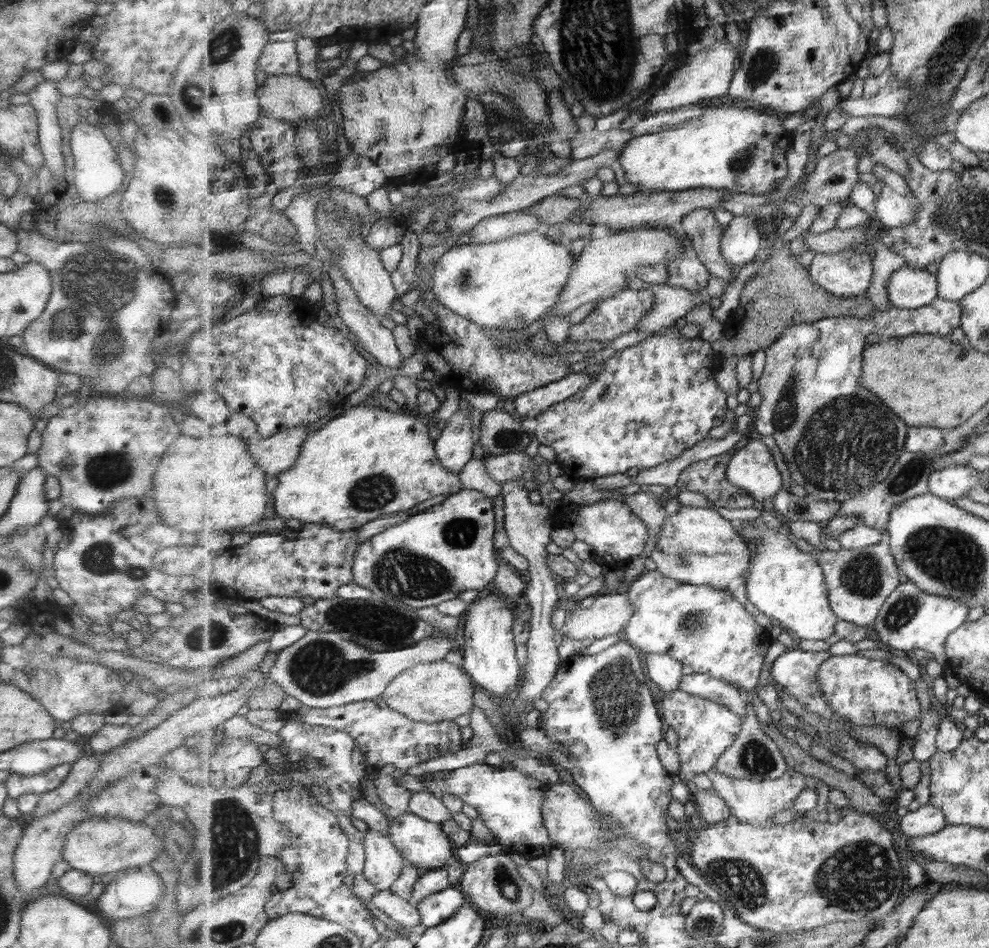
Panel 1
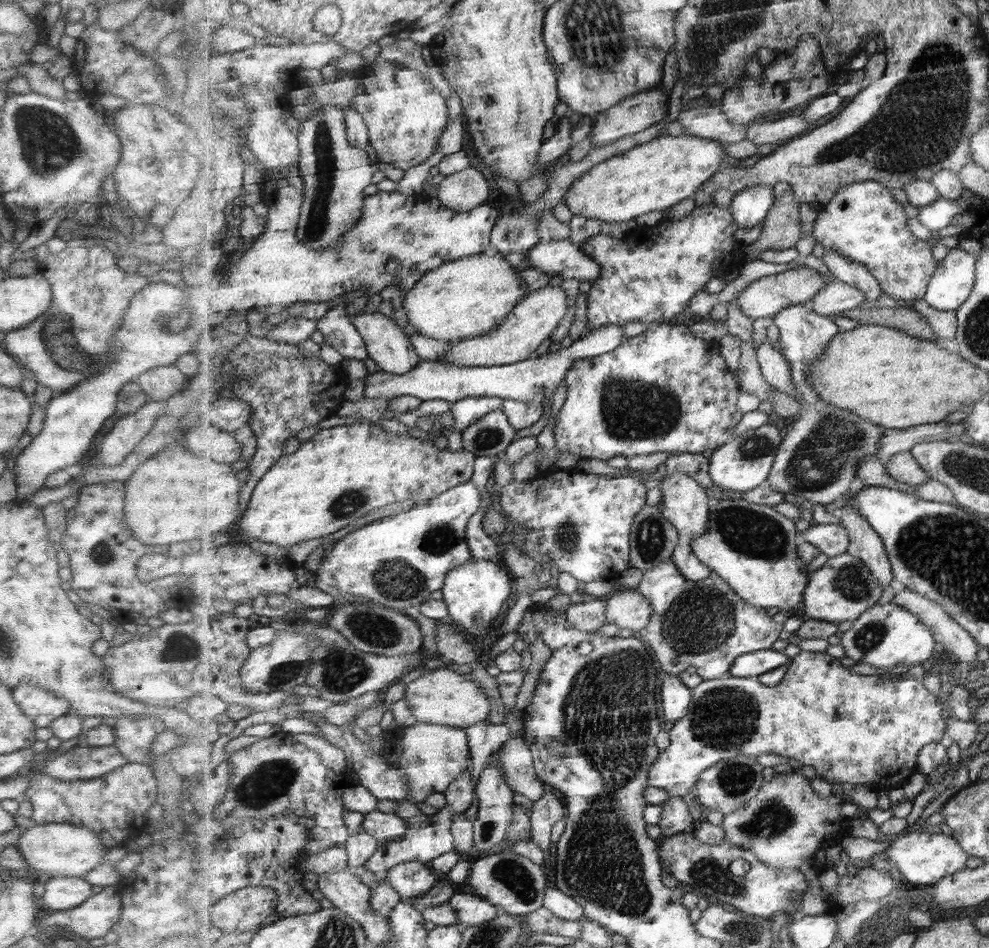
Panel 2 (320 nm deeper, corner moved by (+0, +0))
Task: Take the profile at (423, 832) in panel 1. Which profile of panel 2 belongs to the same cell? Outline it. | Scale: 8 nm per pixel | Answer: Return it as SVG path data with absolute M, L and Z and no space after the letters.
M377 809L364 815L364 829L380 843L386 843L400 837L409 828L406 820L396 812L389 814Z

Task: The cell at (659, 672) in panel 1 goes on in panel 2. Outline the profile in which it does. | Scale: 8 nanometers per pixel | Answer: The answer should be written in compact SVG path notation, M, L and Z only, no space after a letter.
M668 673L663 679L662 693L660 694L664 718L676 723L689 714L690 704L693 702L693 693L682 678Z

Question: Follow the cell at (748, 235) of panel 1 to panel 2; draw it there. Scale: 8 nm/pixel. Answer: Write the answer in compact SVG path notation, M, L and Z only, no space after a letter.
M759 183L733 196L730 209L740 228L751 228L763 224L776 202L773 187Z

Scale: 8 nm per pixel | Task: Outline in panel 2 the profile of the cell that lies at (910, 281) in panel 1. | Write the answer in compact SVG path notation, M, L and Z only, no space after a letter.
M835 278L815 295L810 305L820 315L835 317L844 310L857 308L863 300L867 301L866 294L863 294L859 287L851 286Z

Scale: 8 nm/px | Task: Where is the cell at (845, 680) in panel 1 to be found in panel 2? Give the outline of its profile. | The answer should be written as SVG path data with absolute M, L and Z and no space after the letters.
M826 651L800 653L789 662L788 671L785 673L781 684L767 686L759 680L759 677L741 678L725 673L722 677L713 680L704 680L697 688L692 689L693 702L690 704L689 714L673 724L670 733L670 745L659 755L656 763L650 768L650 785L665 789L669 794L682 797L692 792L695 794L699 777L715 763L725 759L735 758L739 754L756 756L758 754L779 754L794 761L797 767L802 767L817 777L824 778L832 783L845 782L845 784L865 784L877 793L880 790L903 787L910 776L917 772L918 756L924 746L933 742L943 742L947 737L945 713L942 707L942 699L932 694L923 686L923 681L915 680L909 674L876 674L857 675L851 674L846 666L842 666L839 658L835 658Z

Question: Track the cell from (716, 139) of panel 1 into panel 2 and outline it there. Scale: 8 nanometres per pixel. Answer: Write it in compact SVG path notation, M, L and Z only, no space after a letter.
M661 135L657 138L654 138L651 142L647 144L640 144L627 152L613 155L600 163L597 163L595 166L592 166L589 170L586 170L583 173L581 178L578 178L571 186L570 189L566 192L564 196L564 202L572 212L572 214L577 214L577 216L585 216L585 218L598 218L603 220L605 223L611 222L629 222L630 220L637 219L641 222L644 221L649 213L654 213L655 210L662 210L666 212L675 206L677 202L689 198L689 196L696 196L701 188L707 181L710 181L715 173L721 169L721 156L727 155L723 146L719 145L718 141L713 139L707 139L703 137L695 137L689 135L679 135L679 136L670 136L670 135Z

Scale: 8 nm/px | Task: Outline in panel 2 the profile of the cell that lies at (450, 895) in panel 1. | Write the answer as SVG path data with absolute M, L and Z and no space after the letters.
M419 861L398 864L386 874L386 881L409 900L429 893L441 879L428 863Z

